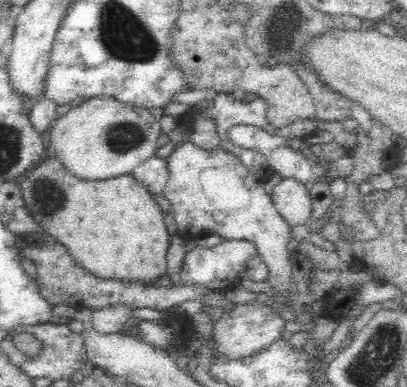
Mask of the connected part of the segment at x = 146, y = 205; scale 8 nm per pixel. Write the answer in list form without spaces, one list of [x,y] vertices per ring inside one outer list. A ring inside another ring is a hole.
[[[48,156],[16,182],[20,186],[26,212],[34,218],[34,222],[44,230],[46,236],[64,244],[76,266],[88,270],[102,280],[124,280],[144,286],[152,286],[158,278],[166,276],[166,252],[170,246],[170,234],[164,226],[164,212],[152,198],[152,192],[132,174],[116,176],[112,180],[80,180],[68,174],[68,170],[58,160]],[[54,180],[68,180],[68,186],[66,182],[58,186],[54,184]]]

